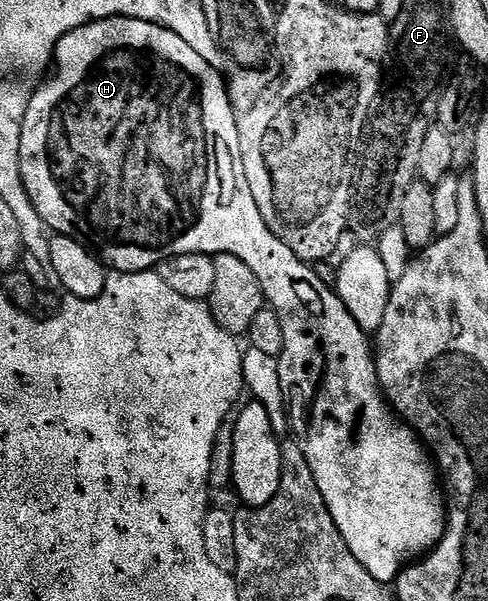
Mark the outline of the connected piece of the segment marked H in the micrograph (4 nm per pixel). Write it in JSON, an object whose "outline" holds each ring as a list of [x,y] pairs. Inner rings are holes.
{"outline":[[[103,17],[100,21],[89,21],[87,25],[71,29],[56,45],[54,65],[55,61],[56,70],[53,71],[52,77],[45,76],[33,92],[26,107],[20,136],[22,179],[41,222],[45,226],[49,225],[53,234],[67,233],[90,243],[91,248],[113,270],[121,273],[148,271],[159,266],[165,257],[187,253],[229,253],[242,259],[242,263],[246,263],[250,271],[254,271],[260,290],[264,292],[265,302],[276,312],[282,323],[284,346],[278,360],[280,381],[285,387],[286,405],[290,410],[290,429],[292,425],[293,431],[296,432],[293,433],[295,440],[299,441],[300,449],[306,455],[310,471],[318,483],[318,491],[322,491],[322,499],[342,539],[346,539],[346,547],[354,551],[354,559],[358,559],[358,563],[362,563],[362,567],[366,567],[366,571],[370,571],[376,581],[395,582],[401,569],[423,558],[444,538],[446,497],[438,480],[437,466],[416,430],[398,419],[397,414],[390,408],[376,374],[376,358],[369,334],[365,333],[362,327],[358,327],[358,323],[336,294],[335,288],[329,282],[327,285],[312,270],[315,268],[309,262],[294,255],[294,251],[290,251],[290,247],[286,247],[286,243],[282,243],[282,239],[278,239],[278,235],[270,231],[266,219],[262,219],[262,211],[258,211],[258,203],[254,203],[254,195],[250,195],[250,183],[246,183],[246,167],[242,167],[238,135],[238,114],[228,98],[228,86],[221,70],[210,67],[210,63],[206,63],[206,59],[202,59],[202,55],[198,55],[198,51],[194,51],[194,47],[190,47],[190,43],[186,43],[186,39],[179,37],[174,30],[158,25],[155,21],[143,21],[137,17]]]}

